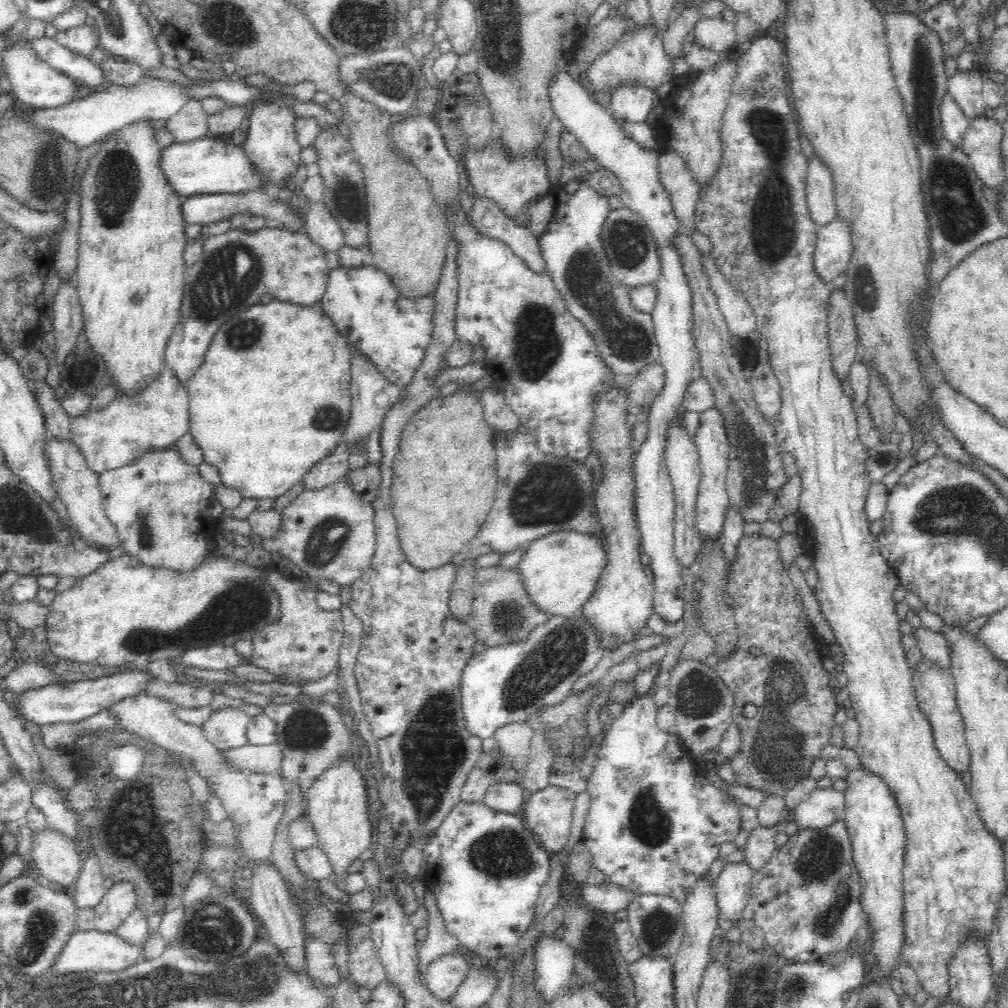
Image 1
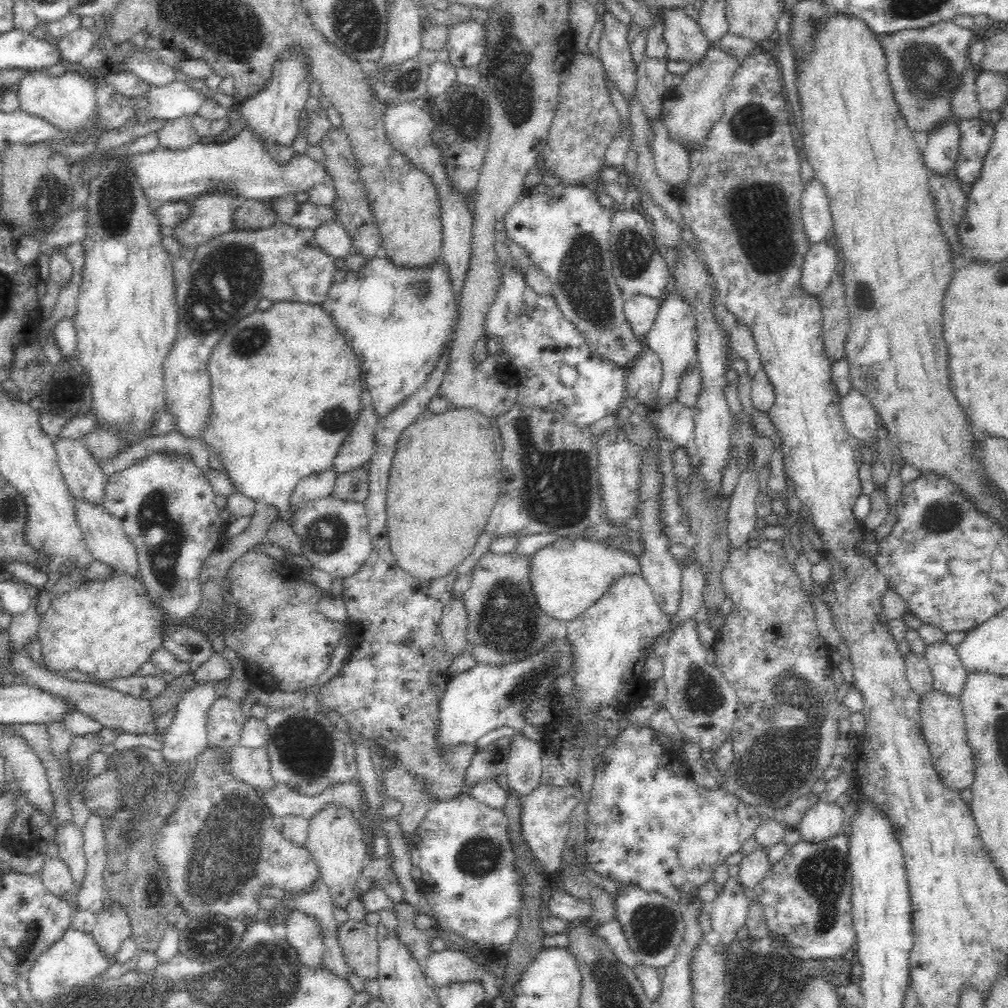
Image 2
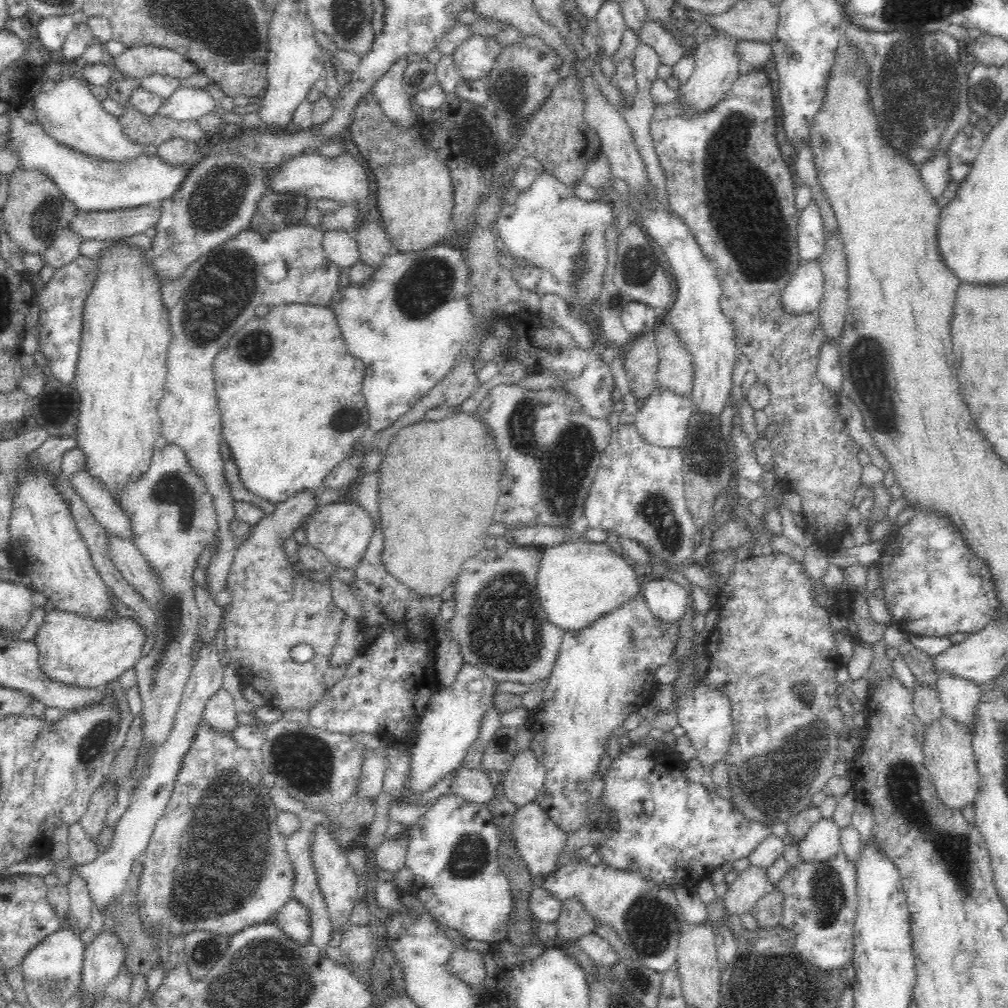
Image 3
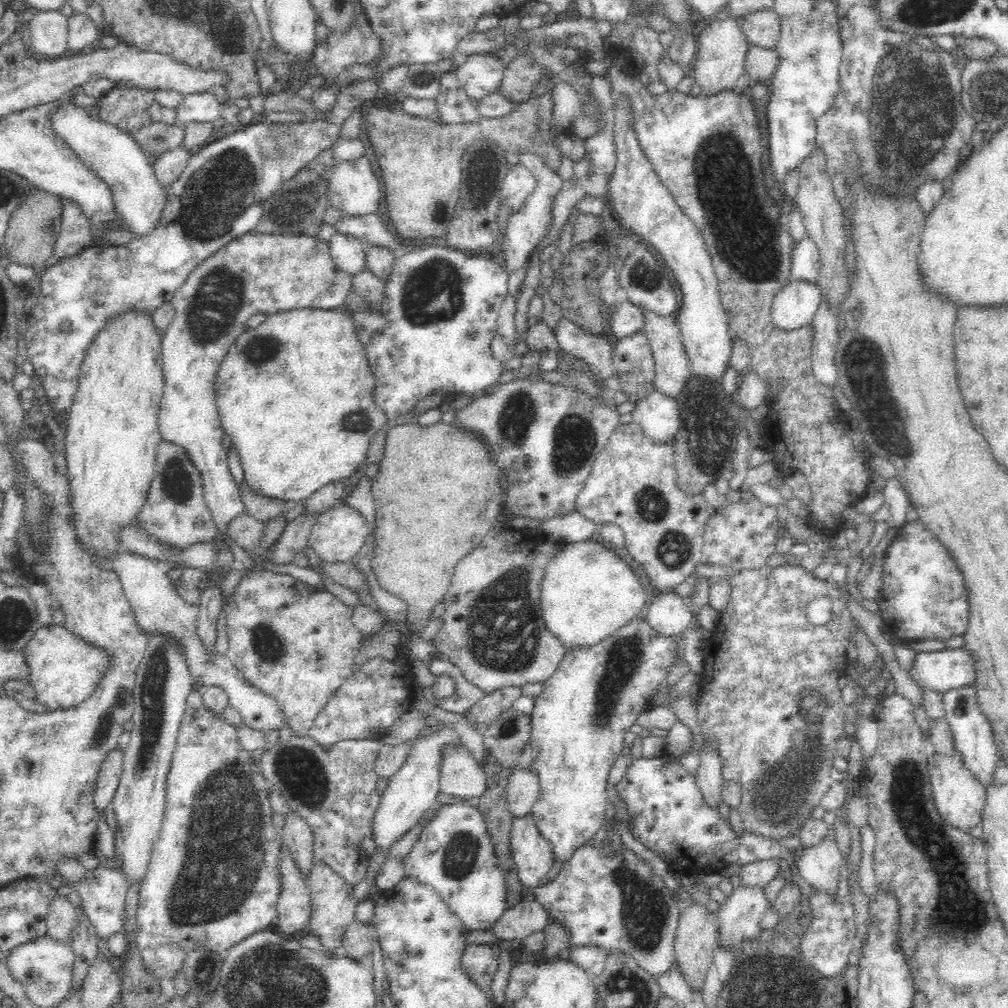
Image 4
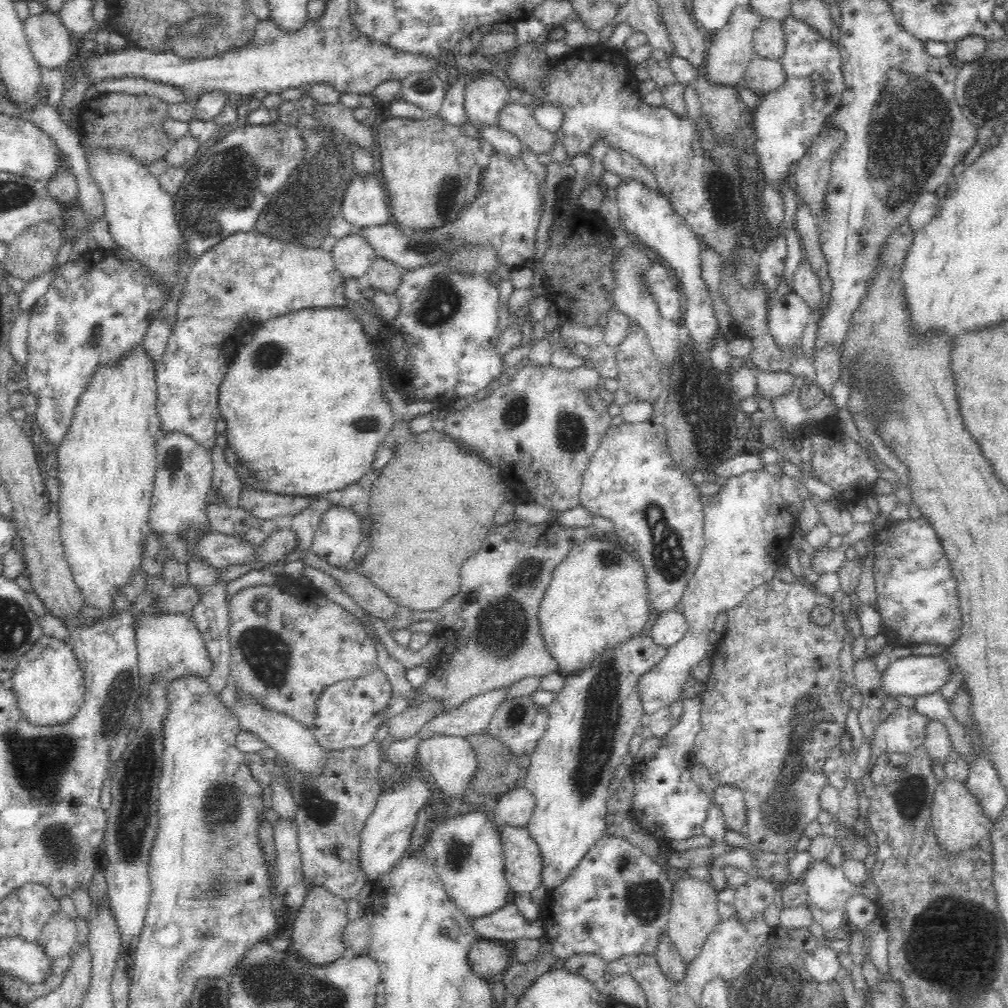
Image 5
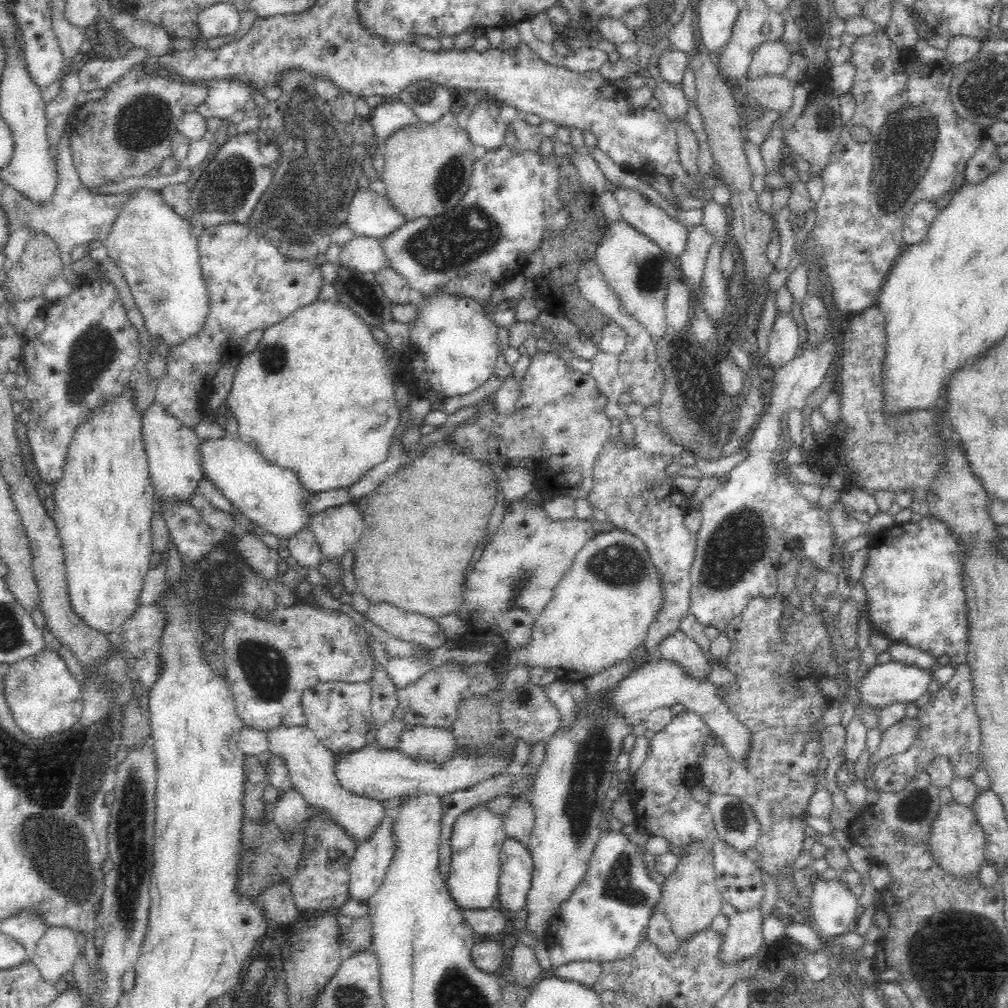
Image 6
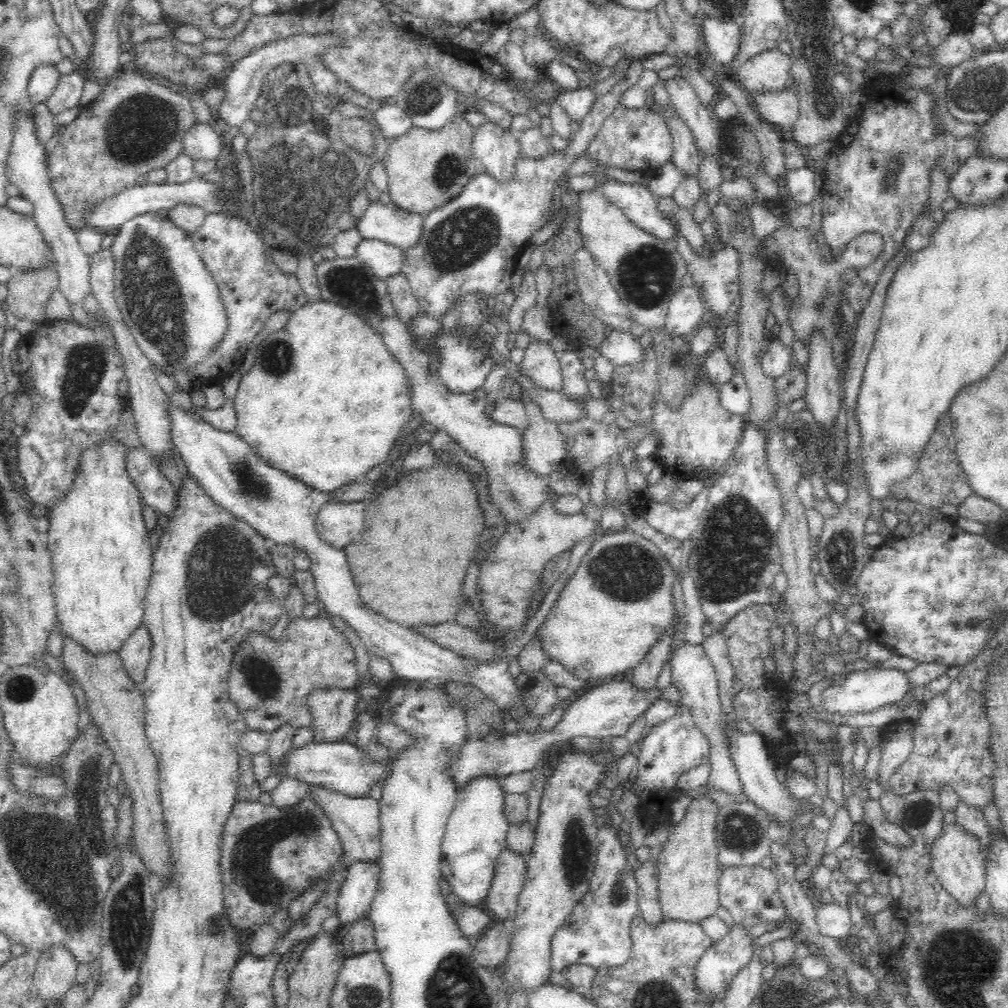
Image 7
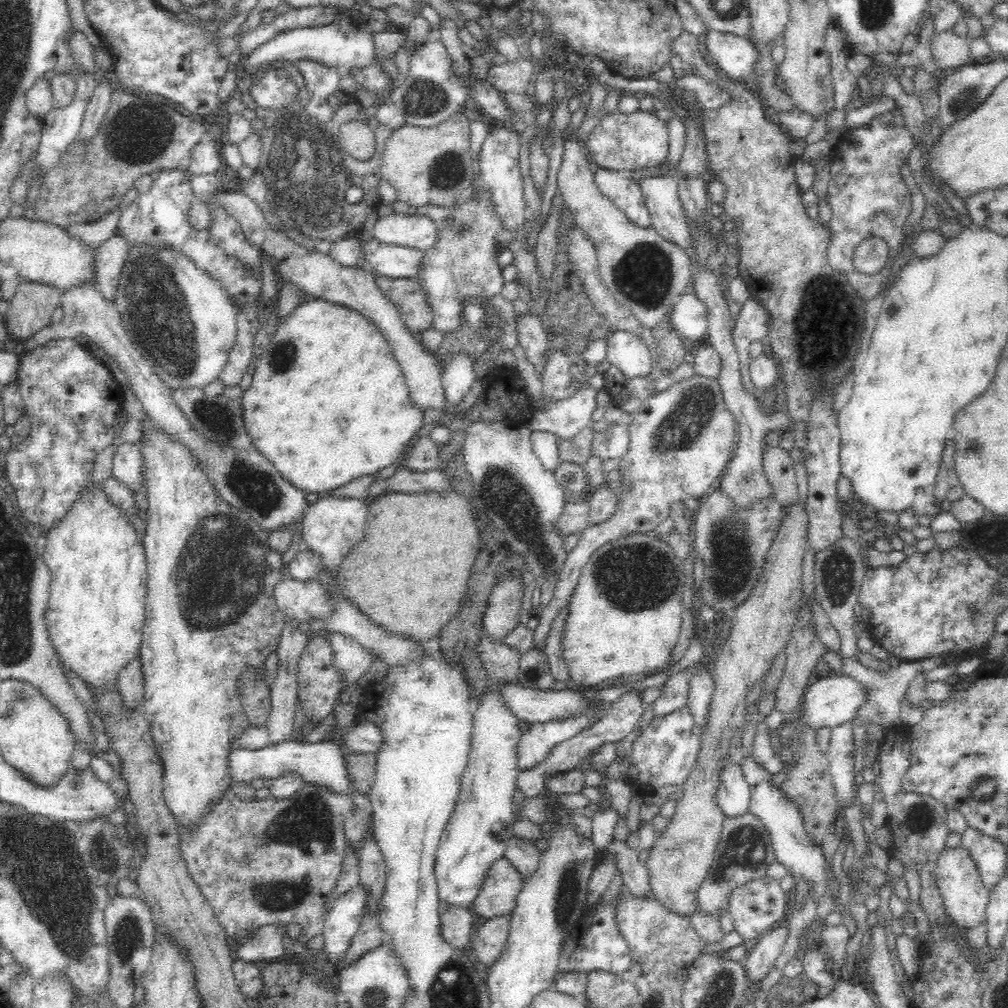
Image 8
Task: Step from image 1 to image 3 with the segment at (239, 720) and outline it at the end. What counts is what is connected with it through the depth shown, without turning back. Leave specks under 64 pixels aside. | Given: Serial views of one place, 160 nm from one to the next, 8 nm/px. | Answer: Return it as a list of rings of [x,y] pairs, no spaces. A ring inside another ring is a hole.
[[[222,688],[208,700],[202,718],[218,734],[231,734],[238,726],[236,714],[234,698]]]

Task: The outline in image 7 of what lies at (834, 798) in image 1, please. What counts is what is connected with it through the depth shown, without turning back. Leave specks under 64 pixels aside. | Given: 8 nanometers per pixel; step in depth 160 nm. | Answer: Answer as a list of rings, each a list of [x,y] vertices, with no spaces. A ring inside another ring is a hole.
[[[820,902],[816,905],[816,923],[820,933],[826,937],[841,940],[851,933],[854,927],[848,905],[835,902]]]

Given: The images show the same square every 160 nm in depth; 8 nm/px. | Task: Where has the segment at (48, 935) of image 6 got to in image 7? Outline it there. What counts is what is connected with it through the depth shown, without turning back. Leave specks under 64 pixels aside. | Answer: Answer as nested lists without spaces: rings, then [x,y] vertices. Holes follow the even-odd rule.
[[[62,943],[46,947],[37,953],[34,983],[37,994],[46,999],[60,999],[67,993],[76,978],[77,966],[74,953]]]

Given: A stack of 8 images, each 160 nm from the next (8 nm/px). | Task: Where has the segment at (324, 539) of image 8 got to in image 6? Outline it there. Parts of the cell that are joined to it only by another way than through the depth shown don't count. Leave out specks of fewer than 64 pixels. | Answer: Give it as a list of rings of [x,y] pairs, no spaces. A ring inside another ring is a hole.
[[[350,502],[341,504],[340,506],[326,508],[326,510],[322,510],[322,512],[312,516],[310,521],[323,560],[329,562],[337,562],[338,560],[341,560],[340,558],[344,556],[345,552],[353,549],[353,547],[358,543],[365,525],[362,512],[358,511],[356,505],[353,505]]]

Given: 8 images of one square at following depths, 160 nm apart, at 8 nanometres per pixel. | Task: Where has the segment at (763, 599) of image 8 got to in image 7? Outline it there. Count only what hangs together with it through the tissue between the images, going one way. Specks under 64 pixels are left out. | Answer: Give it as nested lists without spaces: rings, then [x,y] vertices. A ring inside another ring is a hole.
[[[700,796],[692,800],[684,819],[670,832],[655,861],[658,898],[664,921],[702,924],[721,907],[717,882],[719,851],[716,842],[718,805],[711,798]]]

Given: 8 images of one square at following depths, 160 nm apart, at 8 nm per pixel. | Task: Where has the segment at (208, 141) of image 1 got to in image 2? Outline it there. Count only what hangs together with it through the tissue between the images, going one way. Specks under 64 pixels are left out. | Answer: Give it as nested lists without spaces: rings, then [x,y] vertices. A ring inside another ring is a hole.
[[[247,126],[238,136],[222,143],[194,143],[185,149],[170,149],[159,144],[149,152],[130,155],[129,160],[148,198],[158,203],[214,193],[267,201],[274,197],[290,197],[298,192],[308,192],[318,181],[329,181],[323,165],[310,160],[305,153],[294,155],[280,166]]]

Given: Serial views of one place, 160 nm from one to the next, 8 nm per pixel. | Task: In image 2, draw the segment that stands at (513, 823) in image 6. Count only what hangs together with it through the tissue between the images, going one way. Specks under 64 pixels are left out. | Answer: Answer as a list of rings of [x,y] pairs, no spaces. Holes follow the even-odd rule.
[[[511,736],[509,759],[505,770],[509,790],[519,798],[542,784],[541,742],[522,736]]]

